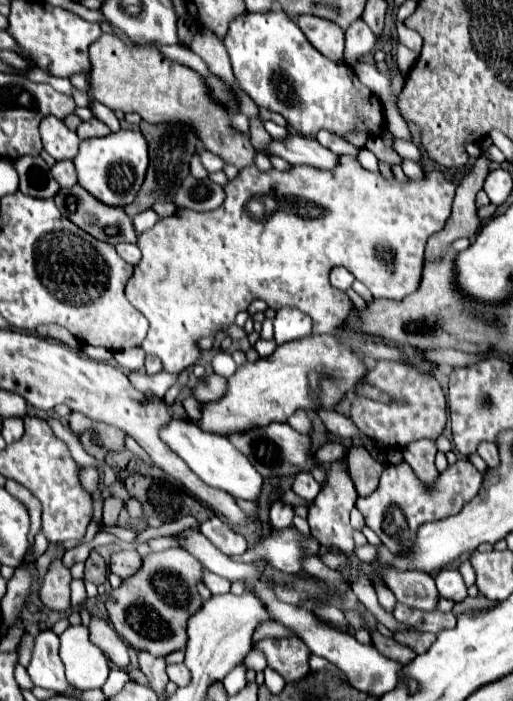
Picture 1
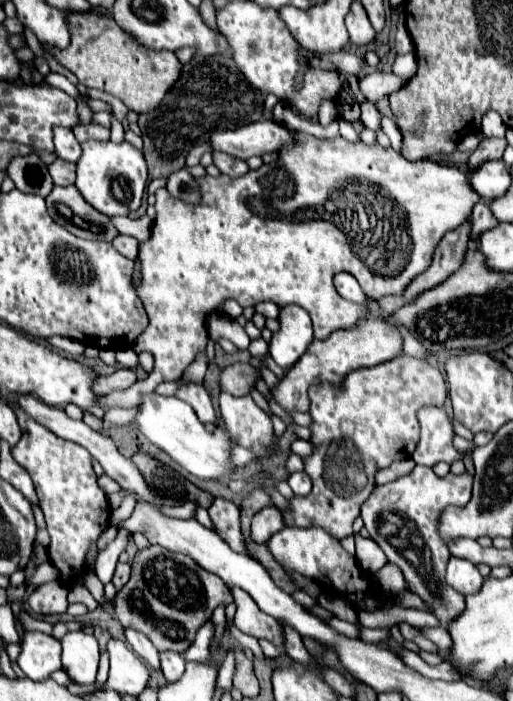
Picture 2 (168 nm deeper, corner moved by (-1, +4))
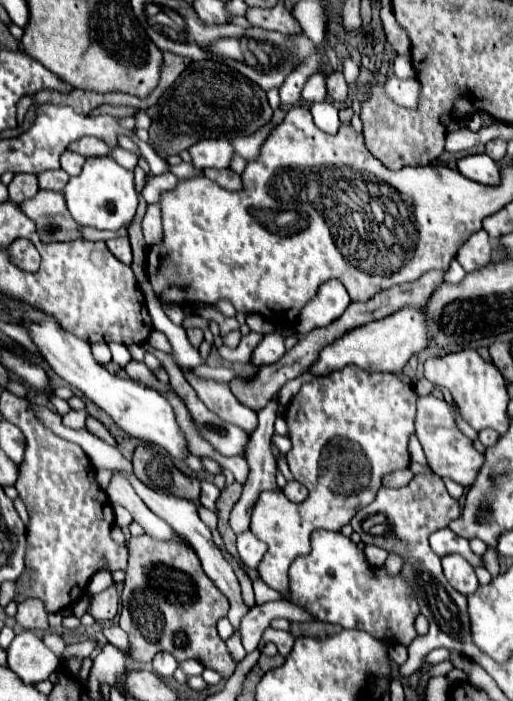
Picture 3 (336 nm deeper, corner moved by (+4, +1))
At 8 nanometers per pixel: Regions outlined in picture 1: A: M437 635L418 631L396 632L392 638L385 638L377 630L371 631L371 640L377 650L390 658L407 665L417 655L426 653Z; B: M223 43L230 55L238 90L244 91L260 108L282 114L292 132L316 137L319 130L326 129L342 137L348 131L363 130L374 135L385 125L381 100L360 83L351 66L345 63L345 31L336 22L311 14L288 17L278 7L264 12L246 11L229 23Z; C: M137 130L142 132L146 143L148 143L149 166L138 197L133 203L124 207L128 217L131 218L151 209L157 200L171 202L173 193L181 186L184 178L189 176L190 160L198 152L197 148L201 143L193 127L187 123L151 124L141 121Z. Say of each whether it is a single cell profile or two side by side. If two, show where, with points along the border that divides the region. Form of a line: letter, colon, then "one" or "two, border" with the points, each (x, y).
A: two, border (392, 637), (400, 643), (407, 645), (416, 655)
B: two, border (294, 18), (303, 35), (325, 57), (337, 63), (344, 63)
C: one

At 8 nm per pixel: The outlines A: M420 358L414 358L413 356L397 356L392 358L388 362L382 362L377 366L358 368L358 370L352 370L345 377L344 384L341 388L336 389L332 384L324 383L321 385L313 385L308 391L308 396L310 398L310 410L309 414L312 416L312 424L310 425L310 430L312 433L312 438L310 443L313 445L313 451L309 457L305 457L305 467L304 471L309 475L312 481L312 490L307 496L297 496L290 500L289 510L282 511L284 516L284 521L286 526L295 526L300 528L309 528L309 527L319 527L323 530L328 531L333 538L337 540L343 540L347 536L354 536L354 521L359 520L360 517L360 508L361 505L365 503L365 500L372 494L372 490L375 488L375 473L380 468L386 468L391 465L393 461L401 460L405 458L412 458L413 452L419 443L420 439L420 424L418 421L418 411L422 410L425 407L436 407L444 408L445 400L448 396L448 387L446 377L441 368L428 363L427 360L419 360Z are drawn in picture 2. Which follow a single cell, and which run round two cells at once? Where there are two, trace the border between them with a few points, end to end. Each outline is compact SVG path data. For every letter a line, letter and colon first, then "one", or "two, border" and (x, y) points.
A: one

